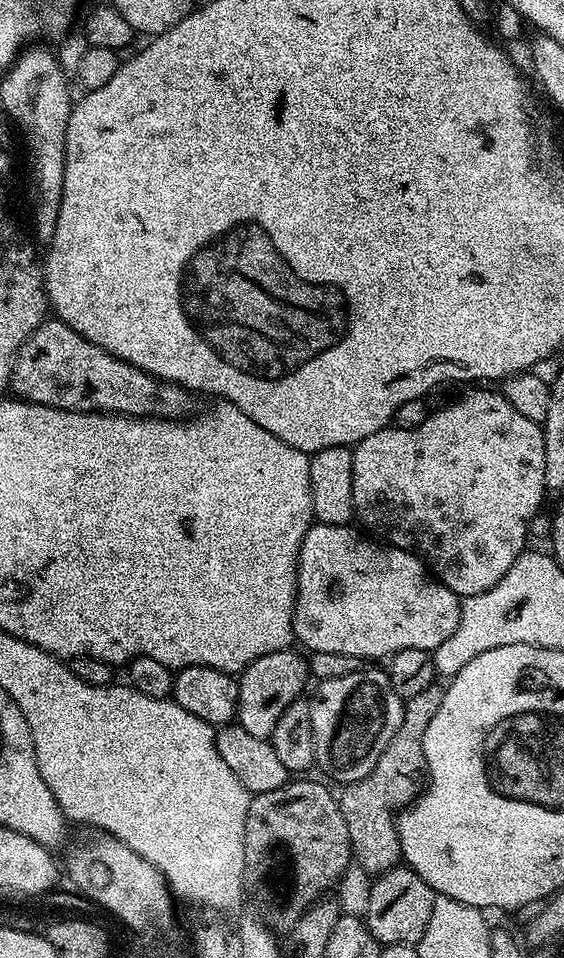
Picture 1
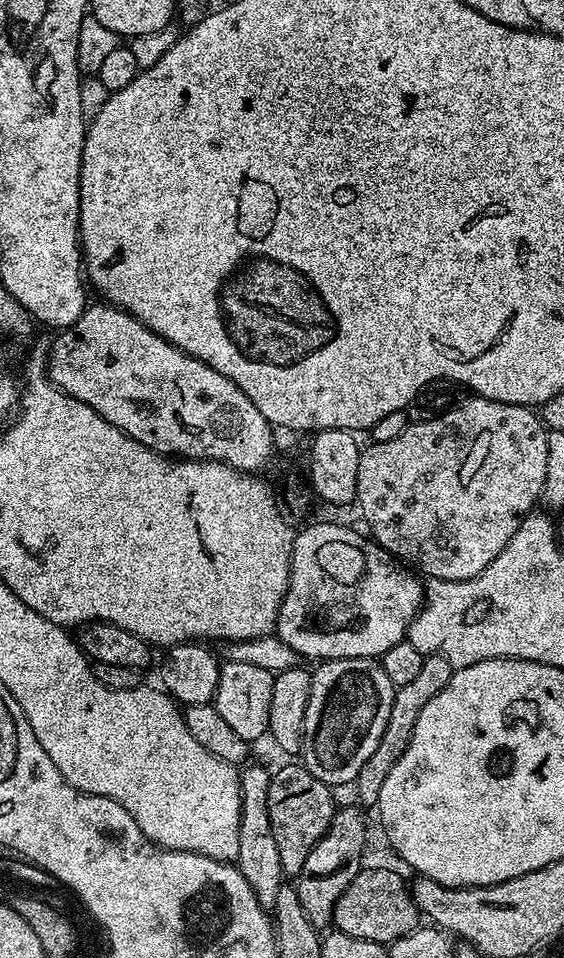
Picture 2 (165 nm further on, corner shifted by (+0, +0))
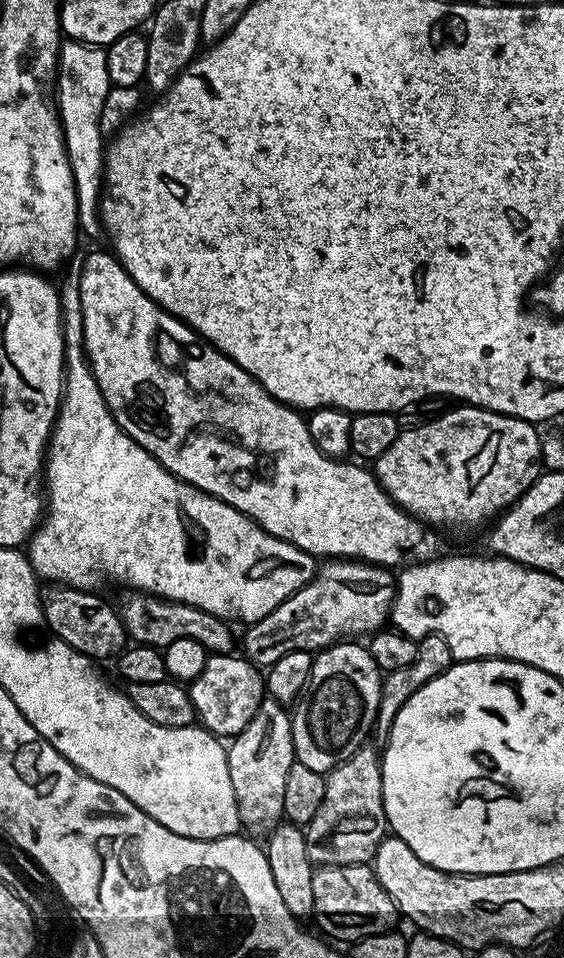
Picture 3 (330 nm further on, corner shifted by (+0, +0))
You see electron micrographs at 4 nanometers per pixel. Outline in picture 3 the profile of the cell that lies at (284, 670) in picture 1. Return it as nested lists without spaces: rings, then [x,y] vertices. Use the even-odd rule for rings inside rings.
[[[240,654],[209,655],[202,674],[191,680],[187,689],[197,721],[217,738],[231,738],[246,730],[254,710],[266,698],[266,680],[261,669]]]

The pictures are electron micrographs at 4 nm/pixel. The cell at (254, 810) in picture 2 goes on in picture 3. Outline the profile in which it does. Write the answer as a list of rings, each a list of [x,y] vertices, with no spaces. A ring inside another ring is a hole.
[[[265,698],[258,710],[254,710],[254,718],[250,718],[246,730],[231,737],[227,749],[230,783],[234,785],[241,825],[245,829],[275,828],[284,816],[286,777],[290,766],[297,763],[289,709],[274,699]]]

